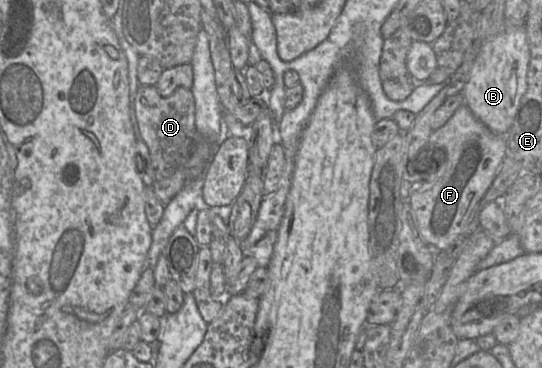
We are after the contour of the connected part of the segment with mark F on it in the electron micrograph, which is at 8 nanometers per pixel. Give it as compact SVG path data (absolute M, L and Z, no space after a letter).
M462 104L443 126L432 131L427 145L419 149L417 159L424 149L433 152L436 147L444 150L445 160L430 177L412 183L409 201L420 234L432 249L439 251L448 248L469 223L475 207L491 186L506 156L507 143L505 135L492 132L474 116L466 104Z

